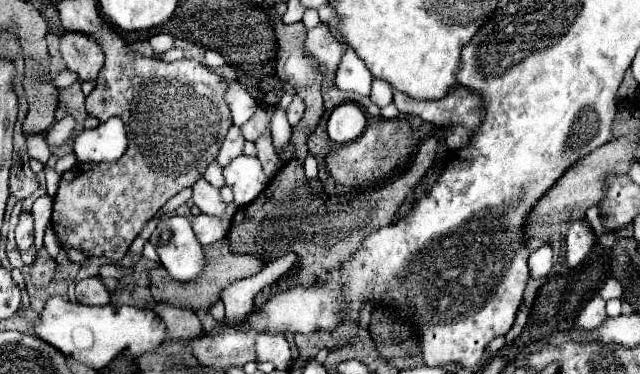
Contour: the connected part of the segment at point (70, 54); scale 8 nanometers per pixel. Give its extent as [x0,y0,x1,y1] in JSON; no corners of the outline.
[61,33,105,81]

